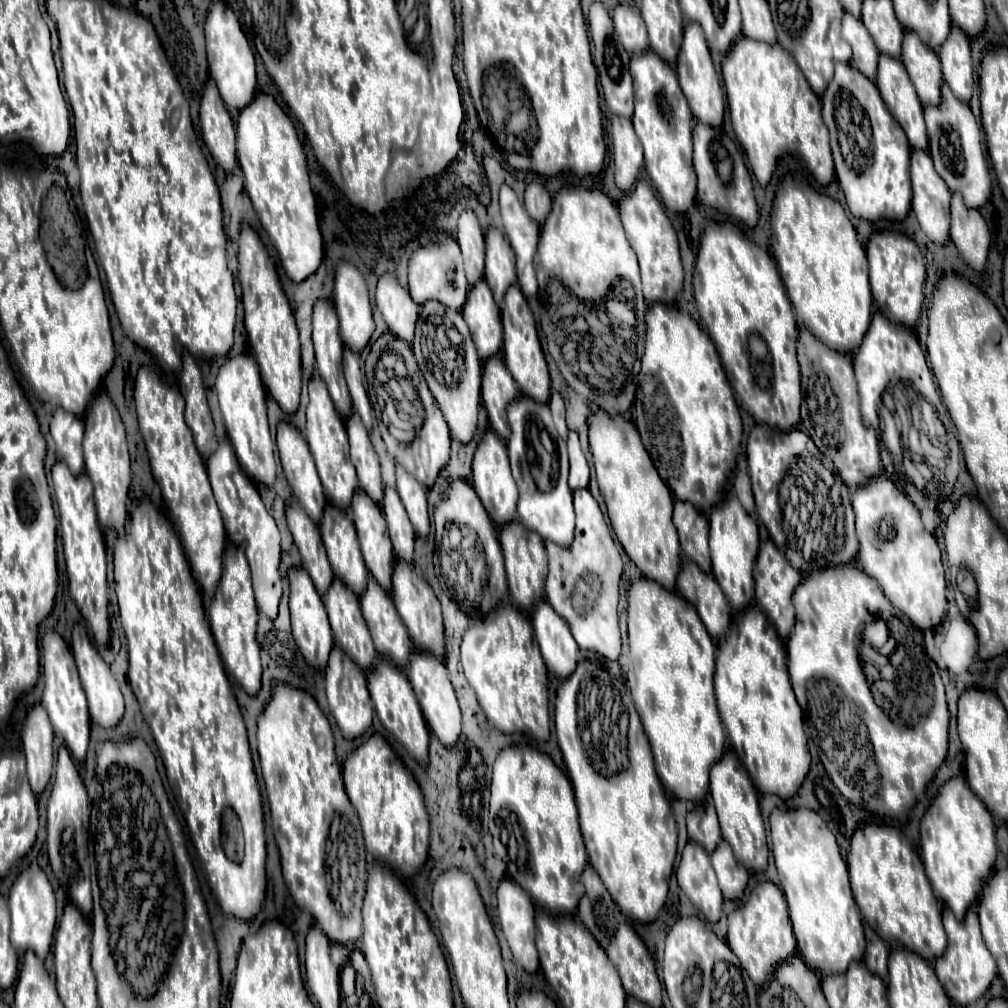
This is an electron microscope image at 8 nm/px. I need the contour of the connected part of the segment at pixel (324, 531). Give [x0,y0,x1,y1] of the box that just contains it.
[319,503,369,595]

